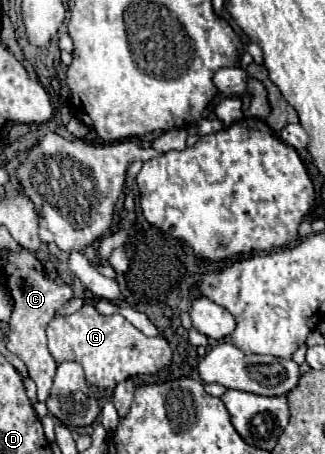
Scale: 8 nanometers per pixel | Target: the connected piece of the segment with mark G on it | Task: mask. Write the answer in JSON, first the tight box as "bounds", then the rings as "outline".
{"bounds":[47,303,171,389],"outline":[[[89,303],[84,304],[77,313],[55,317],[47,327],[47,337],[49,351],[57,363],[71,359],[81,363],[87,383],[101,389],[115,387],[127,377],[157,373],[171,363],[171,347],[163,337],[145,337],[123,315],[99,315]]]}

